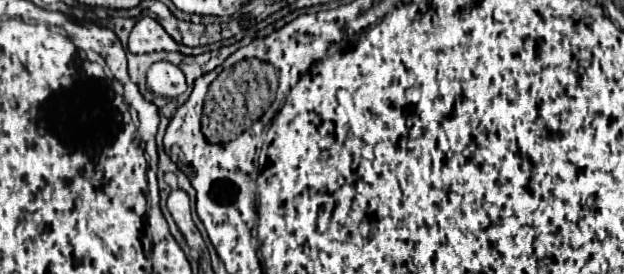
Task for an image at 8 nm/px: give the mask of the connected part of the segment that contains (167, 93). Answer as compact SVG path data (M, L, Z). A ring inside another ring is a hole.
M158 61L148 69L146 85L156 97L178 97L186 91L184 73L168 61Z

